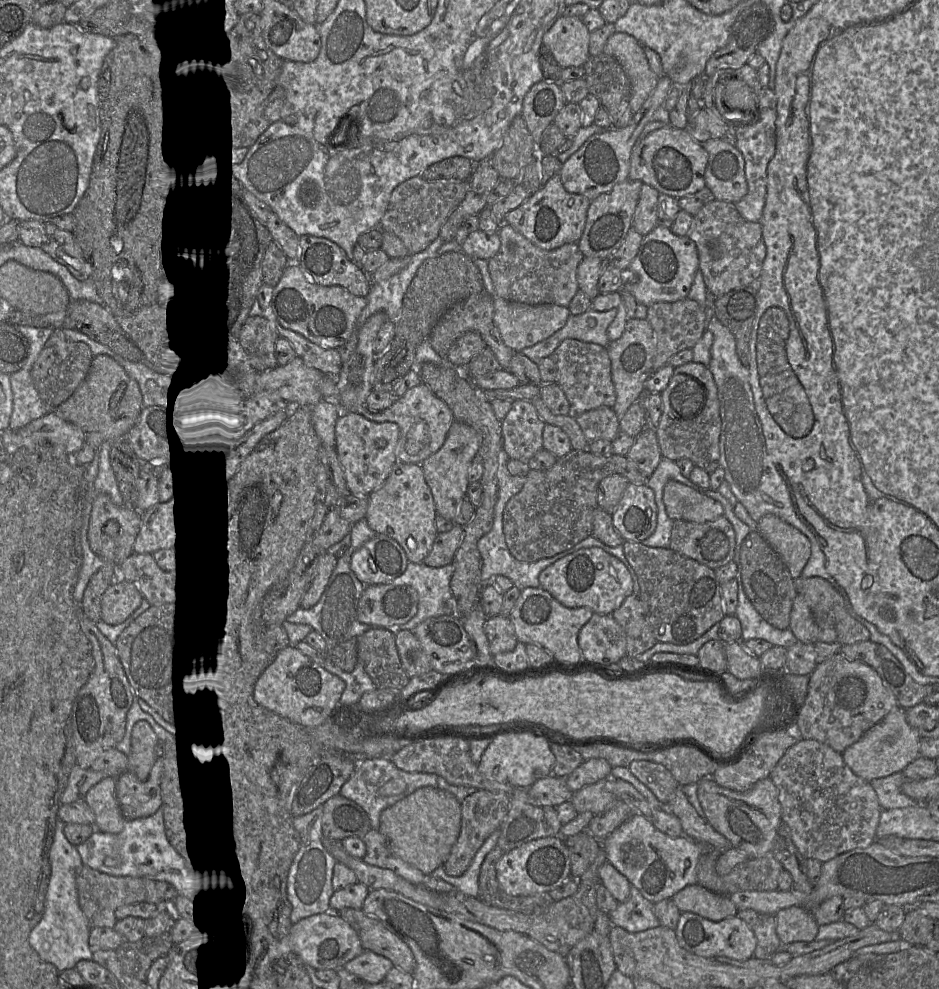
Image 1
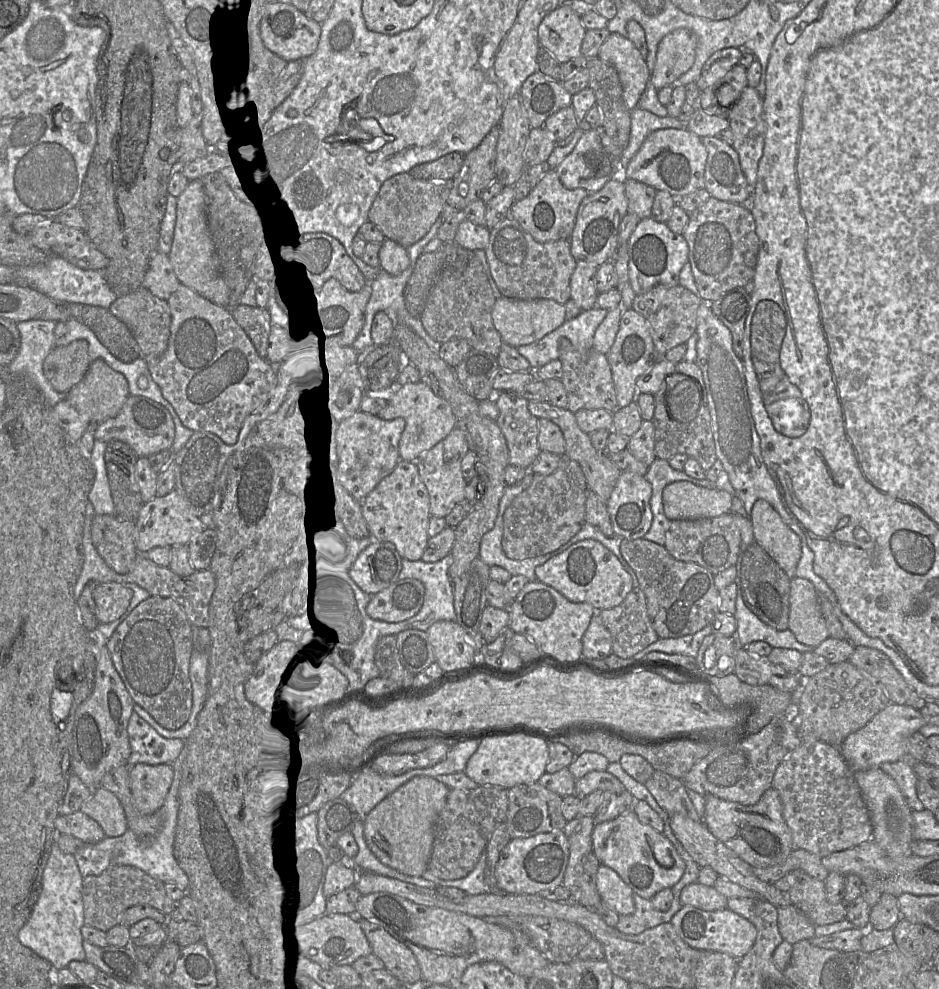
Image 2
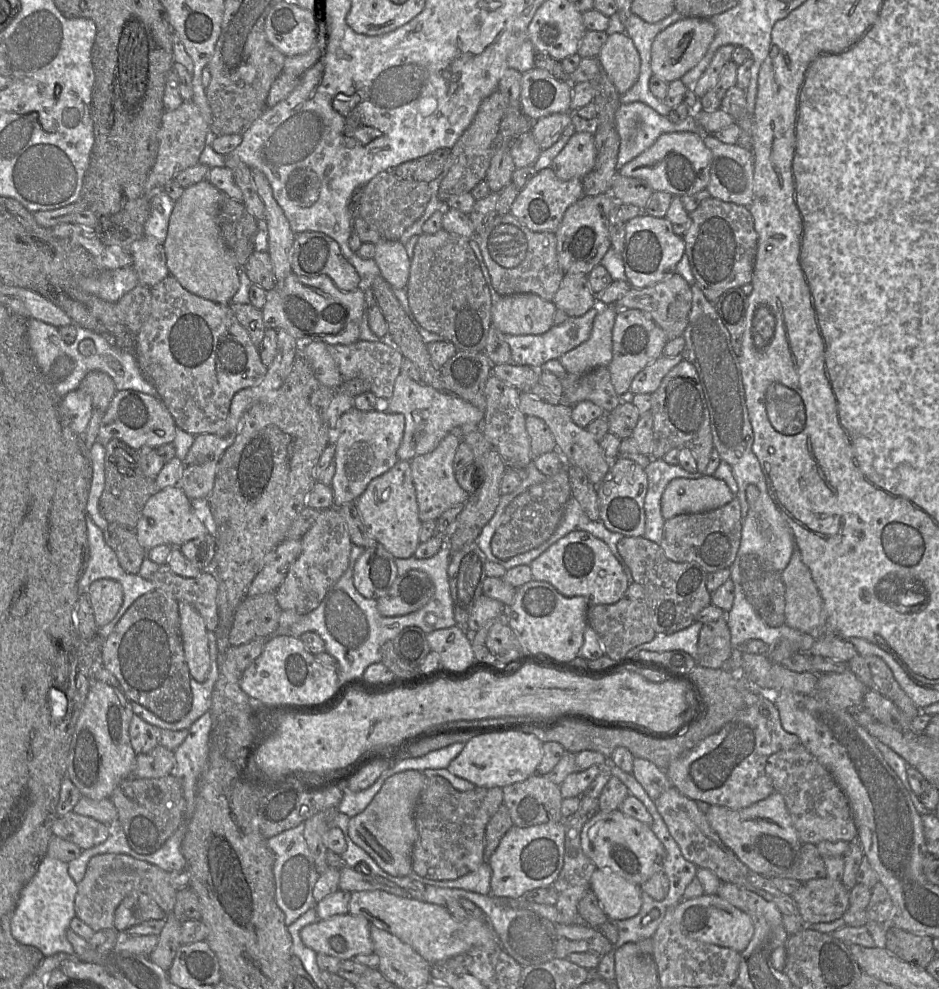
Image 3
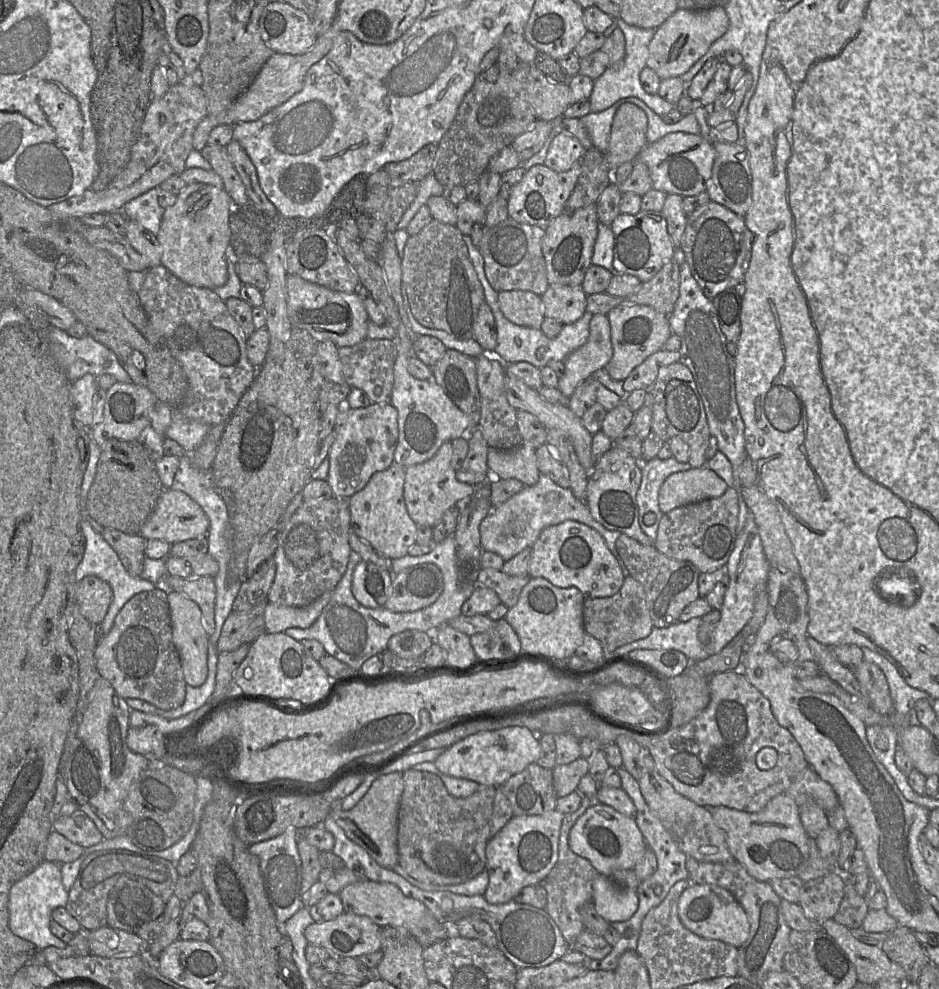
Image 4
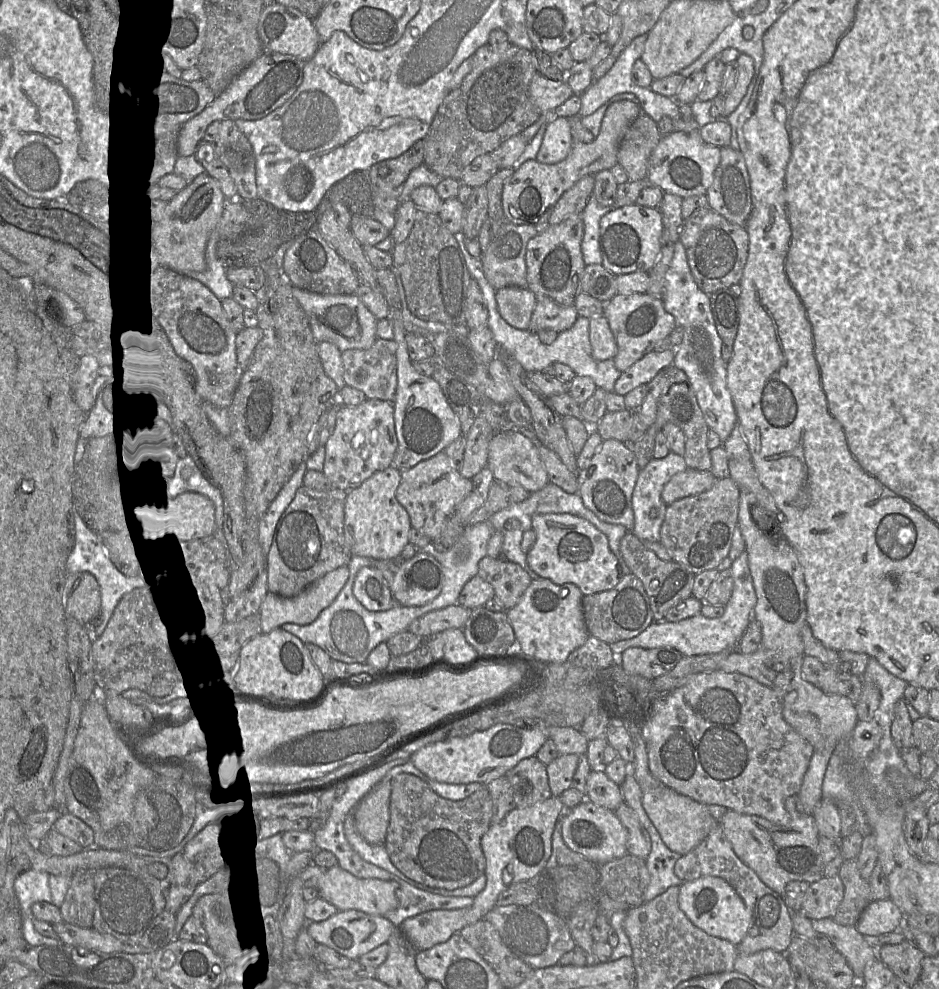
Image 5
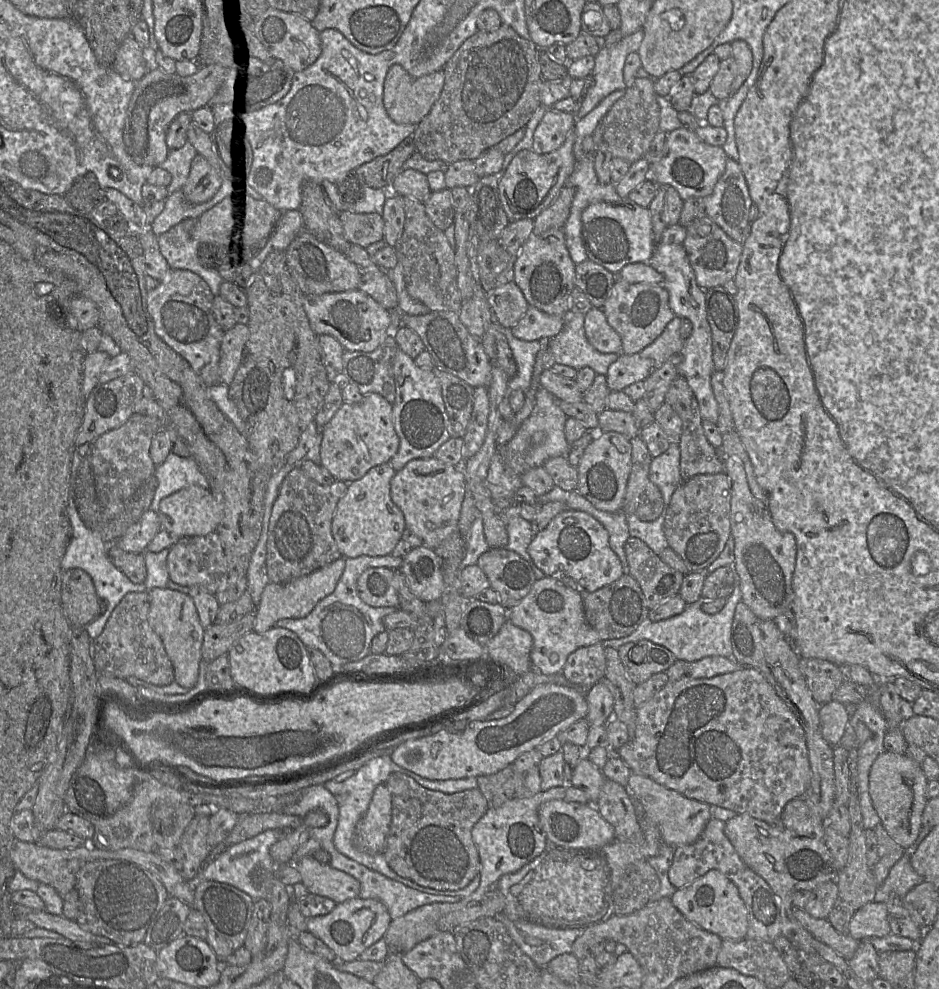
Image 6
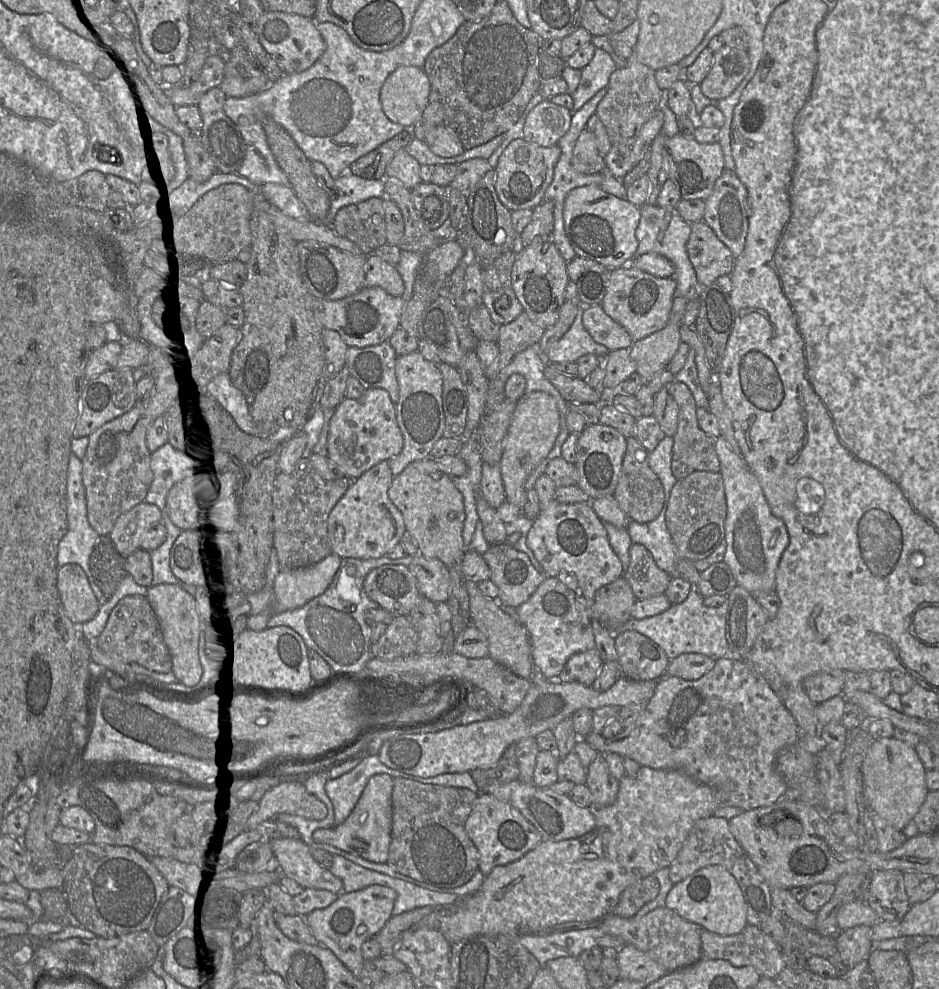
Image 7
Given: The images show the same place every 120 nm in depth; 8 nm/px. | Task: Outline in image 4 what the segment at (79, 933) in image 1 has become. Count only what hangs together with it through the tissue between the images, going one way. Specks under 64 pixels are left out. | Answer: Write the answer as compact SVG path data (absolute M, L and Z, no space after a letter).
M44 860L32 872L13 884L9 894L9 928L16 936L32 942L38 950L49 946L64 949L67 945L50 930L51 913L58 907L65 907L68 892L63 883L60 865Z

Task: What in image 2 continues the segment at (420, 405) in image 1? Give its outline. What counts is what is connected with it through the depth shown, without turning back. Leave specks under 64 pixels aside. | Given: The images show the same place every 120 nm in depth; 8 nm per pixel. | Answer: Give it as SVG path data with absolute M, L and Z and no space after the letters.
M421 381L397 386L387 395L387 406L377 415L384 420L405 420L405 428L398 445L402 460L416 462L421 454L443 440L455 428L455 416L449 403Z

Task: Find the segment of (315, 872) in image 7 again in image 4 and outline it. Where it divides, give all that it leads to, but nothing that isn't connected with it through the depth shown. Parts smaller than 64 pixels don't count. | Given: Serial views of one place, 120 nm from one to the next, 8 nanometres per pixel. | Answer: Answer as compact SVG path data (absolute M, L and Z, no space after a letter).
M365 878L344 887L340 892L345 912L369 917L380 927L396 926L406 929L423 947L428 947L440 940L455 937L457 924L441 922L433 917L427 907L414 898L405 896L394 884L375 882Z

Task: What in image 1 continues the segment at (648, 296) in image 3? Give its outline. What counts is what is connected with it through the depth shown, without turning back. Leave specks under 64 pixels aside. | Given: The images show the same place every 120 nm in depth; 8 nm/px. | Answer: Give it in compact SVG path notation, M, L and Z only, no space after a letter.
M685 298L676 302L657 302L647 307L647 320L656 335L656 349L651 375L667 365L675 354L693 349L706 331L706 310L694 300Z

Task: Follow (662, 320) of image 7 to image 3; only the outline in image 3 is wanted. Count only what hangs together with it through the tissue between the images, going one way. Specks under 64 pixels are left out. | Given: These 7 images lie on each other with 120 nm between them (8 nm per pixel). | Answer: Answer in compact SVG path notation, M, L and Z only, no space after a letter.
M627 308L617 312L612 331L612 360L607 367L618 396L628 392L634 377L663 355L667 341L664 331L642 311Z

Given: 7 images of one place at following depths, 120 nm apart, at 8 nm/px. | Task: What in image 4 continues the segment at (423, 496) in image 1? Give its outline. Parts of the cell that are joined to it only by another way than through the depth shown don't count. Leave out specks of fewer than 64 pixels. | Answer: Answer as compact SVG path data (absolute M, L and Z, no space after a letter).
M393 462L389 468L374 473L366 486L348 499L351 530L390 559L407 555L409 547L416 544L417 524L410 517L404 501L405 476L406 468Z

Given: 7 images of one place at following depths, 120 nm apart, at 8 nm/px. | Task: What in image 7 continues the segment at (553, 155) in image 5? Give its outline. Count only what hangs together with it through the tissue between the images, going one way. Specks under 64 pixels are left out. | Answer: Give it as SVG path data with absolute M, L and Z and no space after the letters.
M546 98L528 113L524 123L523 138L540 146L556 145L568 131L572 114L572 110Z

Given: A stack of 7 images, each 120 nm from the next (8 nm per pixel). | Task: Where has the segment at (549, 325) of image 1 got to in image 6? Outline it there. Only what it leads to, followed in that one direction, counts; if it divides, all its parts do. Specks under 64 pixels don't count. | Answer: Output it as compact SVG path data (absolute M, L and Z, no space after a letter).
M508 282L487 293L487 302L501 326L512 328L528 309L528 302L518 285Z

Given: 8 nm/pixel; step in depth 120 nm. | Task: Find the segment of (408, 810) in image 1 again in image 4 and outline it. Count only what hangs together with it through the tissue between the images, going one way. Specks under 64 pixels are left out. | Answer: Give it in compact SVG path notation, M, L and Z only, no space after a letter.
M393 772L376 779L362 799L350 810L341 810L342 800L332 801L332 815L336 823L344 830L347 837L364 848L370 856L382 867L392 869L398 864L399 855L397 847L398 813L404 789L403 772Z

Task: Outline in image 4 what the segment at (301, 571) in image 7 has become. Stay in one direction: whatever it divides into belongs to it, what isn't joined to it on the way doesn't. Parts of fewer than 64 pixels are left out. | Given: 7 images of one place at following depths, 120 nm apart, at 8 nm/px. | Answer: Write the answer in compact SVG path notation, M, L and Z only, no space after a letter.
M326 591L312 603L303 607L267 602L264 612L266 632L277 633L293 627L310 627L328 604L331 595L332 591Z

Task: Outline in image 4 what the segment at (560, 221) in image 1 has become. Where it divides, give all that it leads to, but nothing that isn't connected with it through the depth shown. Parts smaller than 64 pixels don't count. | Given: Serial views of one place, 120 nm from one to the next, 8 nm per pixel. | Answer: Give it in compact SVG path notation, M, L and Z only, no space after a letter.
M578 161L564 172L557 172L544 164L534 165L526 170L522 179L512 188L508 199L509 217L518 223L546 228L566 209L566 202L572 194L582 163Z

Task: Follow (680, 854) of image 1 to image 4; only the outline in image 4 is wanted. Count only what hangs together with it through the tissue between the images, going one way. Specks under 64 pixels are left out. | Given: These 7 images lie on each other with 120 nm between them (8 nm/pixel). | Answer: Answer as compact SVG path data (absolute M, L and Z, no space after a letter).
M598 803L581 815L569 833L569 847L587 859L599 874L610 877L618 869L634 869L643 858L647 844L634 817L625 816L614 808Z

